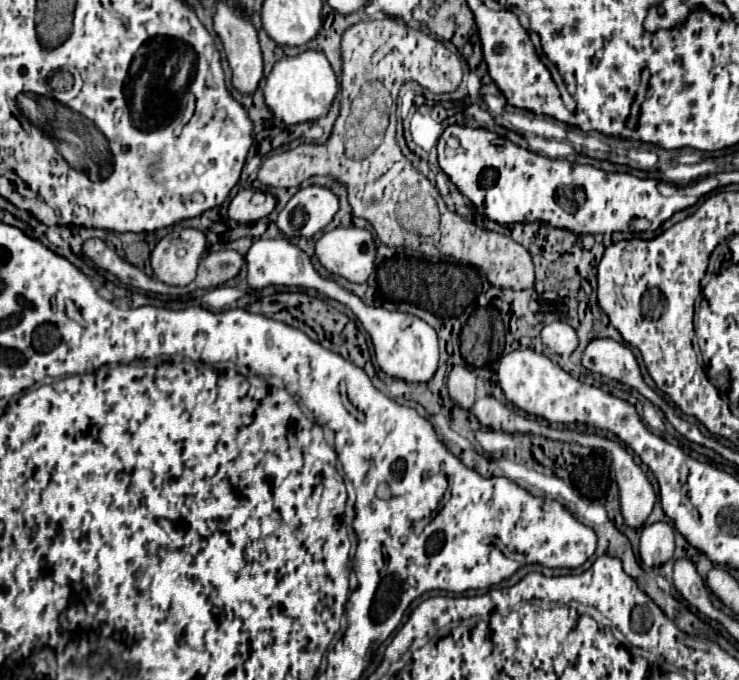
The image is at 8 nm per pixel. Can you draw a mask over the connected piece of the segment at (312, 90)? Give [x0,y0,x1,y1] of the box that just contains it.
[264,51,338,125]

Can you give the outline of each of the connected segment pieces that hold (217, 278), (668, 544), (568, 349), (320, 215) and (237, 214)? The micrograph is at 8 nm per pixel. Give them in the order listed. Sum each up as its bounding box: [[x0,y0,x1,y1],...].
[[184,249,244,291],[640,521,674,567],[540,321,578,355],[276,185,338,237],[228,189,276,223]]

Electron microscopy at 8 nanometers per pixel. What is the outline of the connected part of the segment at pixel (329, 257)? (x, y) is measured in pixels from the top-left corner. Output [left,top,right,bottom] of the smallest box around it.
[316,227,376,283]

